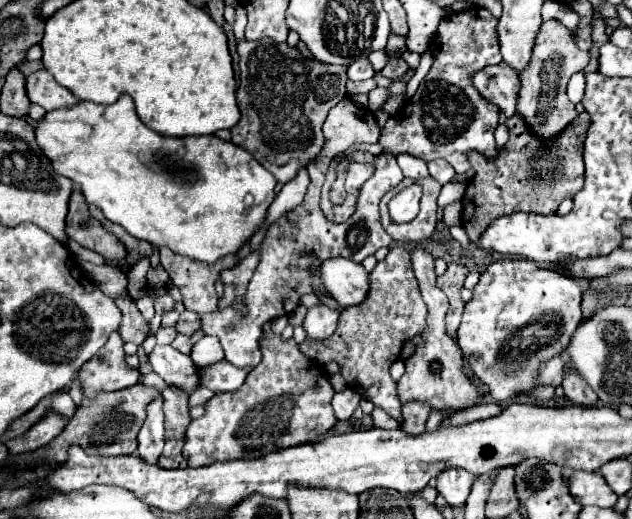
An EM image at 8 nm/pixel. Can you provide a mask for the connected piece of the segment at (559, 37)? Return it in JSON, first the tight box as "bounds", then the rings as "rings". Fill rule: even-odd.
{"bounds":[516,20,590,138],"rings":[[[558,20],[542,22],[540,32],[536,36],[536,46],[532,52],[530,66],[526,68],[526,72],[520,74],[522,86],[516,104],[516,112],[526,120],[532,132],[536,132],[542,138],[554,138],[578,116],[574,104],[566,96],[566,84],[572,74],[584,70],[588,60],[590,60],[590,52],[582,52],[576,46],[572,32],[562,22]]]}

